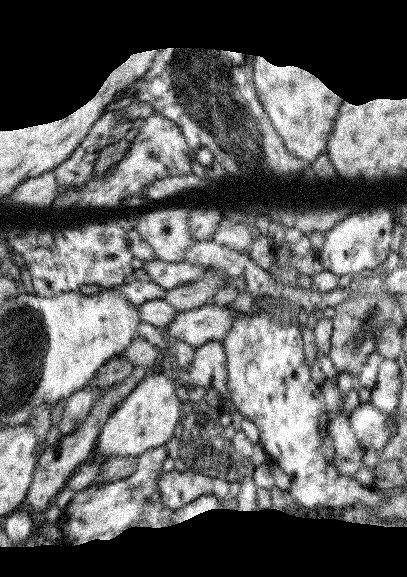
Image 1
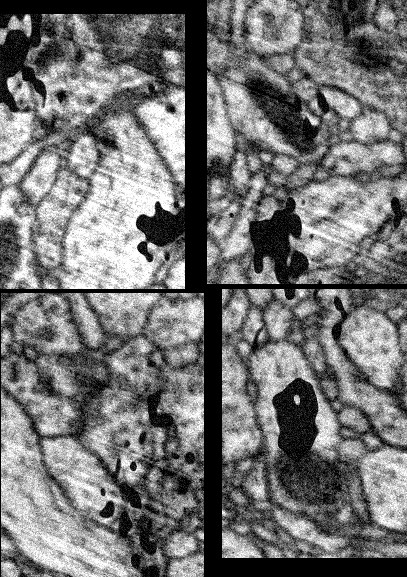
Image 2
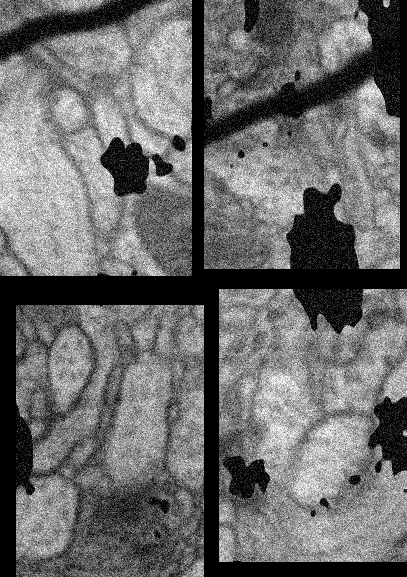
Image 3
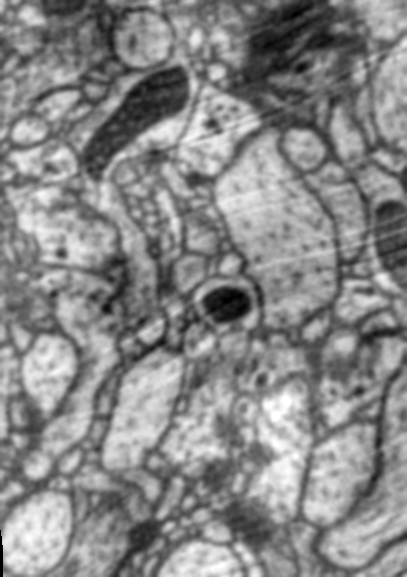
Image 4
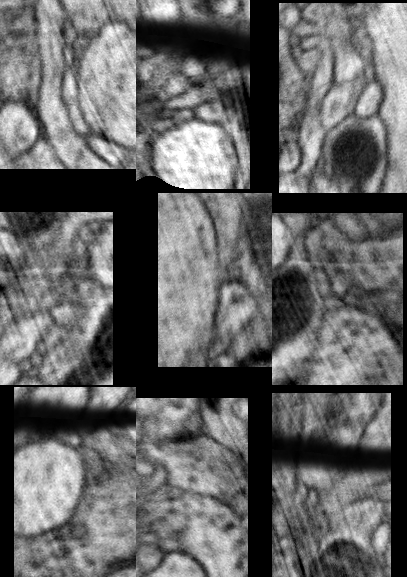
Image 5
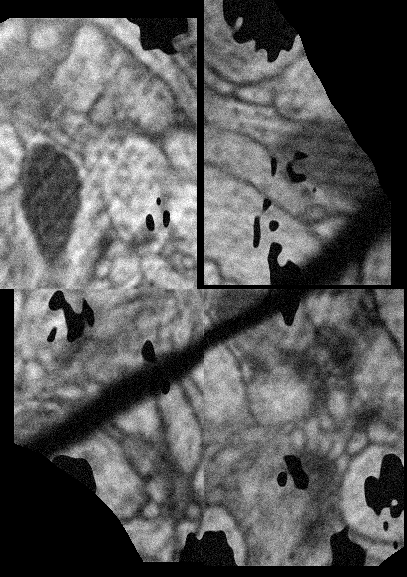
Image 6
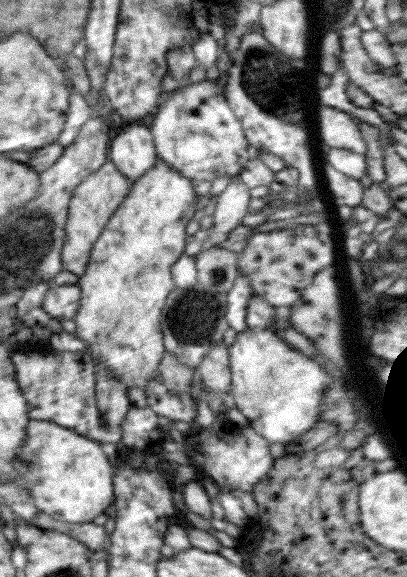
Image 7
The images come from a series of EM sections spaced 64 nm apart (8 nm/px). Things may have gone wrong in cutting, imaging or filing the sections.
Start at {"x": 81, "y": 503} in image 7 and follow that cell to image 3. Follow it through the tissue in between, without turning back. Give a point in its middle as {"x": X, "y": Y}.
{"x": 343, "y": 448}

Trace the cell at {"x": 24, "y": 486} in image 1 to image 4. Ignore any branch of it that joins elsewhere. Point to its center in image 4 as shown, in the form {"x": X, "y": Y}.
{"x": 38, "y": 537}

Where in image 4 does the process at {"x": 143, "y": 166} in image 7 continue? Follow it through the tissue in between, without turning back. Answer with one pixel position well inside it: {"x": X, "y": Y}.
{"x": 306, "y": 146}

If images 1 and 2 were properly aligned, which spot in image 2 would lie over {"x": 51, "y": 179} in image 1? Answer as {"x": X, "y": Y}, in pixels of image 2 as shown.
{"x": 52, "y": 442}

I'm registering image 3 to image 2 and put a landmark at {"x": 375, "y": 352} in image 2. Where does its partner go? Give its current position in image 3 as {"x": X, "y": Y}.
{"x": 67, "y": 376}

